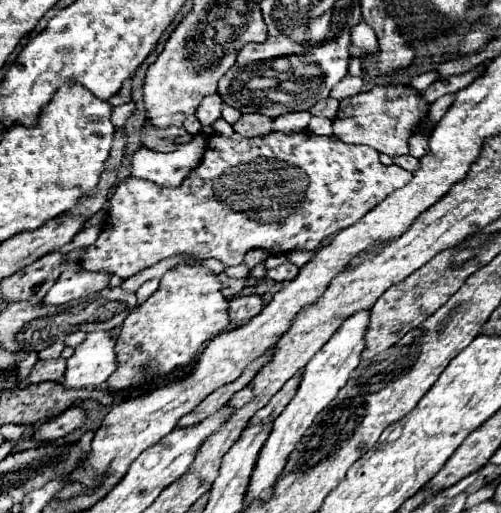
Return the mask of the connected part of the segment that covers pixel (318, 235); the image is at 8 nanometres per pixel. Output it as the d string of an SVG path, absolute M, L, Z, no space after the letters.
M270 132L256 138L212 134L208 138L204 160L192 168L184 178L184 184L178 188L162 188L136 178L126 178L118 184L110 198L108 220L98 240L86 248L80 264L88 272L130 278L174 254L186 254L194 260L216 258L224 266L238 266L242 264L244 254L252 248L262 248L274 254L286 254L296 248L314 252L332 234L360 220L368 210L382 202L384 196L406 186L410 180L412 172L396 164L382 164L374 148L346 144L336 136L316 136L310 132Z

